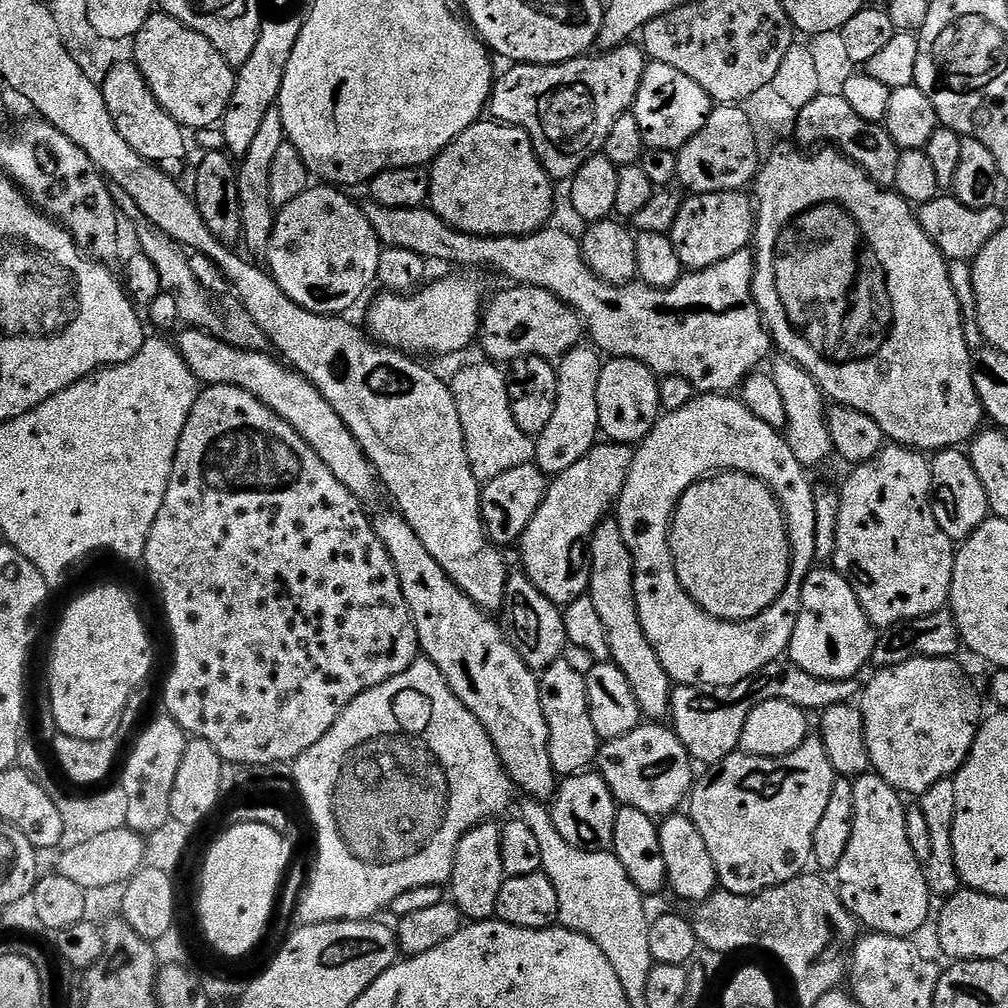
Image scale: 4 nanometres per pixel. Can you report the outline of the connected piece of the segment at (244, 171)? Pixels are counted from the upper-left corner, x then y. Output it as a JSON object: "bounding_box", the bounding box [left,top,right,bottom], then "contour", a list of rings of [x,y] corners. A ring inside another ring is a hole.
{"bounding_box":[238,107,285,258],"contour":[[[279,107],[271,108],[250,150],[246,150],[246,154],[238,164],[238,202],[242,202],[242,230],[244,231],[242,240],[245,245],[248,243],[253,257],[260,256],[256,258],[267,257],[270,238],[276,225],[277,209],[273,208],[270,202],[270,166],[274,163],[278,149],[285,143],[282,114]]]}

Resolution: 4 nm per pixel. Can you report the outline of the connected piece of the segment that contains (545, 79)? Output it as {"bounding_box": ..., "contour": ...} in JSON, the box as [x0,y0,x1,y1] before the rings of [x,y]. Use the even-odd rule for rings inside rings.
{"bounding_box":[491,42,646,181],"contour":[[[632,42],[621,44],[600,54],[604,56],[585,54],[561,64],[513,63],[509,67],[512,69],[501,76],[499,73],[493,83],[491,119],[526,130],[536,156],[551,170],[553,181],[571,181],[573,169],[603,153],[614,122],[629,115],[635,105],[646,53],[643,47],[634,45]]]}

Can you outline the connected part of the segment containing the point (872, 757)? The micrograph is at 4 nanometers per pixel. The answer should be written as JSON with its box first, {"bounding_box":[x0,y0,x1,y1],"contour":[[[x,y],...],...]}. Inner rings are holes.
{"bounding_box":[858,656,984,798],"contour":[[[913,656],[906,662],[899,663],[898,666],[877,669],[868,684],[866,682],[863,685],[858,697],[858,707],[864,719],[864,729],[866,730],[868,763],[875,775],[882,777],[888,785],[901,794],[909,792],[913,798],[919,798],[923,796],[926,790],[930,790],[930,786],[937,784],[939,780],[955,777],[956,773],[964,765],[964,759],[968,756],[973,742],[976,740],[977,730],[981,726],[984,713],[982,714],[982,706],[975,686],[957,662],[957,659],[951,657],[946,659],[930,659],[928,656]]]}

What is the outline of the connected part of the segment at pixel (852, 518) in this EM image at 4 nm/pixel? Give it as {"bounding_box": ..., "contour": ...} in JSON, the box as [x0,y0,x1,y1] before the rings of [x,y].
{"bounding_box":[835,446,956,630],"contour":[[[888,446],[874,459],[855,465],[851,471],[844,488],[839,489],[835,571],[844,576],[846,582],[850,582],[862,610],[877,630],[941,611],[949,603],[952,594],[956,548],[934,518],[929,457],[903,446]]]}

